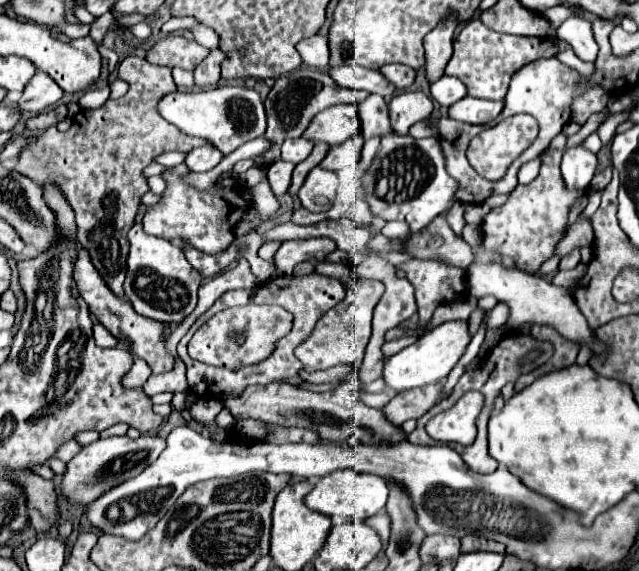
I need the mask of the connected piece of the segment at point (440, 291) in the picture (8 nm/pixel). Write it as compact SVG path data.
M410 259L396 269L406 273L406 279L416 291L418 303L418 329L424 329L436 307L458 301L466 287L466 271L442 261Z

